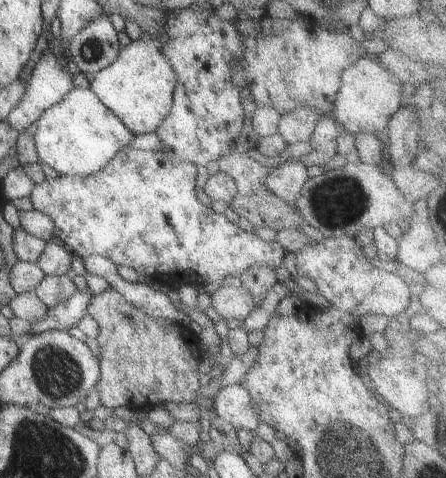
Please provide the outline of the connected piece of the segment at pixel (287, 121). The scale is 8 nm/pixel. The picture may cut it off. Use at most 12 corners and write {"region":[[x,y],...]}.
{"region":[[309,107],[280,115],[277,133],[287,145],[311,142],[319,115]]}

